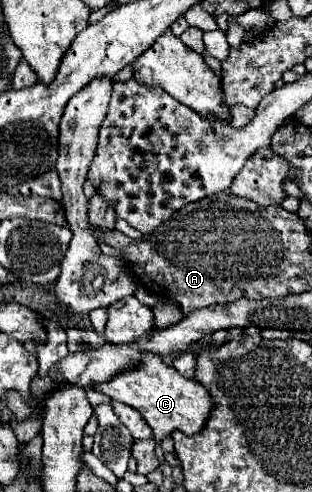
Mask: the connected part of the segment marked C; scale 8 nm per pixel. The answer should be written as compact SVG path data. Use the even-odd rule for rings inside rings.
M154 353L146 357L146 361L142 363L142 369L120 373L118 377L114 377L114 381L106 381L104 385L92 385L92 389L108 395L112 401L126 403L134 407L136 411L140 411L140 415L146 419L146 423L150 425L154 433L157 443L155 452L161 464L166 464L165 454L160 444L162 437L170 435L174 429L186 435L198 433L204 427L210 407L212 407L208 391L198 381L182 377L172 365L166 365L160 357L154 357Z

